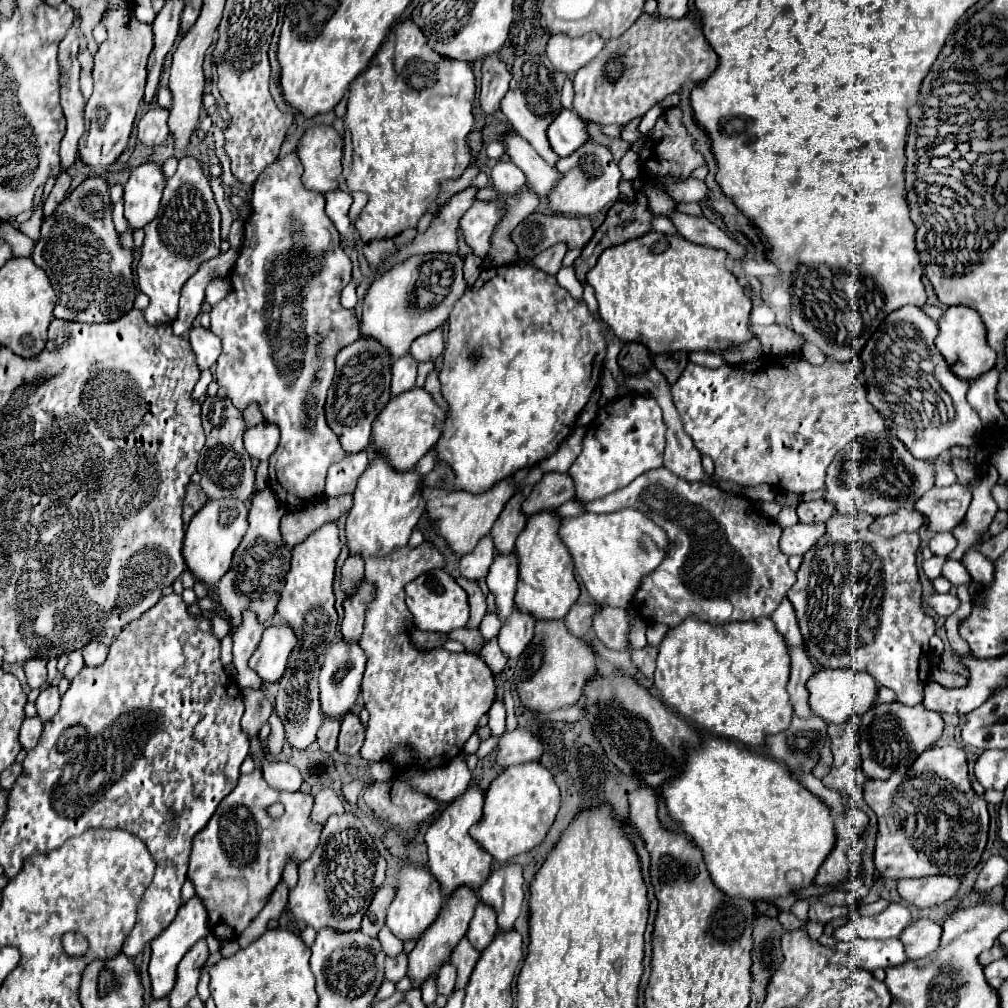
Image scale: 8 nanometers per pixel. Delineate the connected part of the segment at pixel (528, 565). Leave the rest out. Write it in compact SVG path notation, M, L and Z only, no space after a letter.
M538 512L530 516L526 528L520 532L516 540L516 556L520 560L520 580L516 590L516 606L524 612L530 612L538 620L558 620L564 618L570 606L578 600L580 588L574 580L574 562L570 552L562 546L558 538L558 530L562 526L562 518L556 512Z

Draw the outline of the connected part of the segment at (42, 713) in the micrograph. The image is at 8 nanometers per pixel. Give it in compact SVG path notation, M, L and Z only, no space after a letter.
M48 686L46 690L40 692L38 700L36 700L36 708L38 708L38 716L48 722L60 708L60 694L56 686Z

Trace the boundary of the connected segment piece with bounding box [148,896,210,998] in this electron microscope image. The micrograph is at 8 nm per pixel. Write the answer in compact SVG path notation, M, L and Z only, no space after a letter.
M194 896L192 900L184 902L174 918L174 922L158 936L152 940L152 960L150 960L150 978L152 978L152 996L154 998L164 998L170 994L170 990L174 988L174 980L176 980L176 966L182 960L182 956L202 938L206 938L210 934L210 926L208 926L208 910L202 902L202 898Z

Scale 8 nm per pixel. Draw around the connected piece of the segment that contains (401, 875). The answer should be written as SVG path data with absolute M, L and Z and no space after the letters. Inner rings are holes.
M406 862L400 868L396 880L398 880L396 896L386 912L386 926L392 930L396 938L412 940L412 938L418 938L436 920L442 908L442 902L444 902L444 894L442 894L438 880L428 872L426 866L418 862Z

